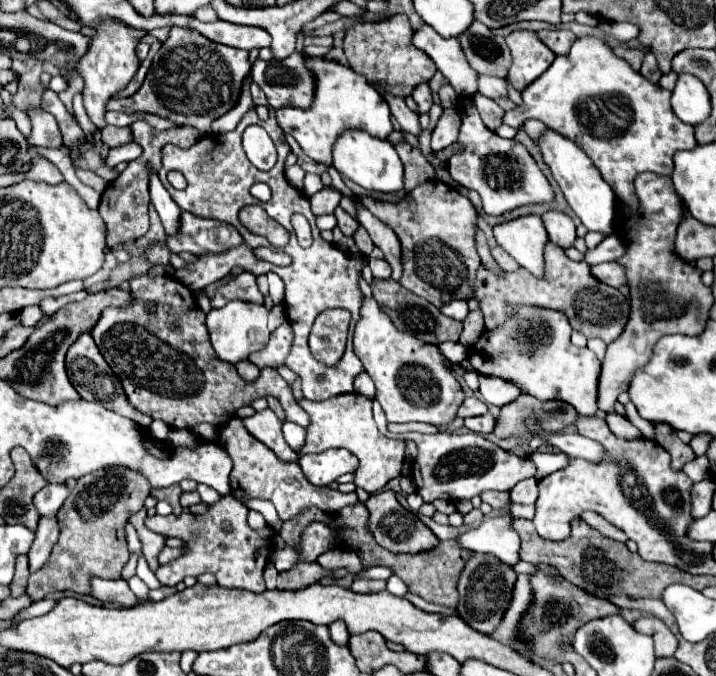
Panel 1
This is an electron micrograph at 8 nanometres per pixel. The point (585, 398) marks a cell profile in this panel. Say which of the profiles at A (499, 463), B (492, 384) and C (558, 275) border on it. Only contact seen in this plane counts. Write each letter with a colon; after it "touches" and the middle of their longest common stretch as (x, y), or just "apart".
A: apart
B: touches (502, 380)
C: touches (550, 308)

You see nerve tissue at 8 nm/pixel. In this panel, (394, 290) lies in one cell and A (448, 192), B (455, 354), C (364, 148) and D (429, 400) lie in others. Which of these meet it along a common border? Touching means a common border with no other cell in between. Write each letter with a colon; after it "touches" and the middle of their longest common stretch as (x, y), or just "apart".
A: touches (417, 295)
B: touches (448, 340)
C: apart
D: touches (396, 327)

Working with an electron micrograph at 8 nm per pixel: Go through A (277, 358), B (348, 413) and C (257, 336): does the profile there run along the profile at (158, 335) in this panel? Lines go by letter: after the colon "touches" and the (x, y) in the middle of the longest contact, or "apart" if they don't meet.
A: touches (269, 367)
B: touches (306, 412)
C: touches (212, 345)

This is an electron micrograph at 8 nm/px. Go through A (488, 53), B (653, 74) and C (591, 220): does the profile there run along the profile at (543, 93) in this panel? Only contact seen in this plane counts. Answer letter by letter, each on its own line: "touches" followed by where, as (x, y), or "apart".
A: apart
B: touches (647, 78)
C: touches (588, 156)

